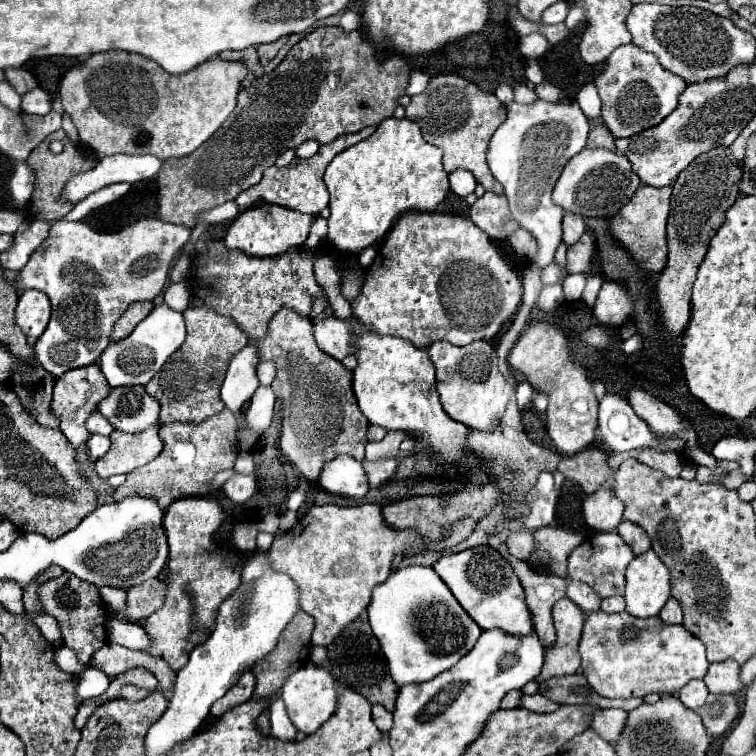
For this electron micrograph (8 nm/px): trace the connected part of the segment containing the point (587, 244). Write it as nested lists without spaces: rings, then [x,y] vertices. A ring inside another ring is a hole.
[[[585,232],[574,246],[568,248],[568,272],[586,272],[586,266],[590,264],[596,246],[592,232]]]

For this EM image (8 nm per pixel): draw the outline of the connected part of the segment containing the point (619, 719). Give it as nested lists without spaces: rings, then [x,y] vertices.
[[[596,710],[592,722],[590,722],[590,728],[594,732],[598,732],[604,740],[608,740],[610,744],[614,744],[620,736],[620,732],[624,730],[624,724],[626,724],[626,712],[624,710]]]

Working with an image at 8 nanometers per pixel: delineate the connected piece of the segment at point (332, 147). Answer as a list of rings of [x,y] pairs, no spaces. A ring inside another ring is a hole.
[[[366,126],[362,128],[360,132],[356,134],[344,134],[344,136],[338,136],[336,140],[332,140],[330,144],[322,144],[320,150],[312,156],[312,158],[294,158],[288,166],[284,168],[278,168],[278,166],[270,166],[266,168],[264,172],[264,178],[254,186],[254,188],[248,188],[246,192],[242,192],[238,198],[236,198],[236,204],[240,206],[240,210],[256,204],[256,202],[270,202],[270,204],[280,204],[280,206],[286,206],[286,208],[292,208],[292,210],[298,210],[302,214],[310,214],[310,216],[318,216],[320,210],[324,210],[328,206],[328,190],[326,190],[326,184],[322,180],[324,176],[324,170],[326,166],[332,162],[332,158],[336,154],[340,154],[342,150],[350,148],[352,144],[368,138],[376,128],[374,126]]]

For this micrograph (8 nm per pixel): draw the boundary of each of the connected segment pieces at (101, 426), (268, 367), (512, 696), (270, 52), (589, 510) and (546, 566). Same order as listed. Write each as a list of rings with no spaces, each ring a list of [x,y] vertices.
[[[98,410],[90,414],[90,418],[86,420],[86,428],[90,434],[102,434],[102,436],[110,436],[114,432],[114,426]]]
[[[260,362],[258,364],[258,380],[260,380],[260,384],[270,386],[274,376],[276,376],[276,364],[274,362]]]
[[[512,690],[512,692],[508,692],[504,698],[502,698],[502,704],[500,704],[500,708],[518,708],[520,706],[520,698],[522,698],[522,692],[520,690]]]
[[[280,38],[280,40],[276,40],[276,42],[270,42],[270,44],[260,44],[258,46],[258,56],[260,56],[260,62],[266,66],[276,54],[278,54],[278,50],[286,44],[286,40],[288,38]]]
[[[598,488],[582,504],[584,520],[596,532],[616,530],[616,526],[622,522],[622,512],[624,512],[624,504],[614,496],[612,490],[604,490],[604,488]]]
[[[546,526],[534,532],[534,540],[536,540],[538,550],[534,558],[528,562],[530,568],[542,574],[554,574],[554,576],[566,578],[568,576],[568,570],[566,570],[568,556],[578,544],[584,542],[584,536],[580,532]]]

